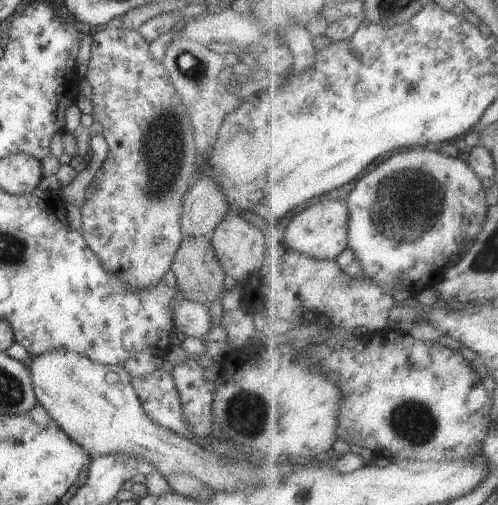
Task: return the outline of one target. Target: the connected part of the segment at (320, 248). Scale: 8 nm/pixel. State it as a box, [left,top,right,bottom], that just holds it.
[279,196,351,260]

